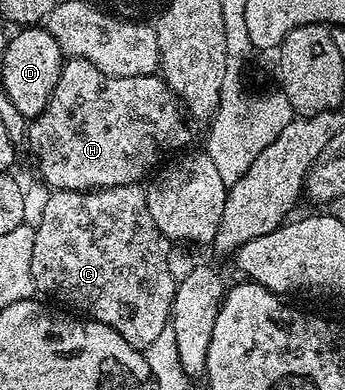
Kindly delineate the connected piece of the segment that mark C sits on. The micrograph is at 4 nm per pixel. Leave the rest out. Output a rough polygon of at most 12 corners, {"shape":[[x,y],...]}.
{"shape":[[140,184],[50,192],[36,292],[144,351],[178,278]]}

